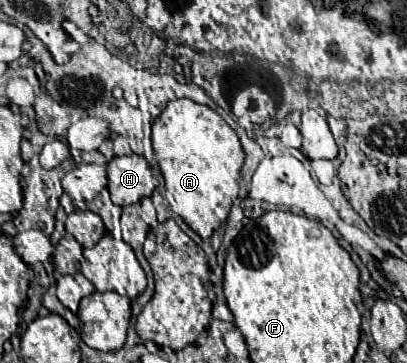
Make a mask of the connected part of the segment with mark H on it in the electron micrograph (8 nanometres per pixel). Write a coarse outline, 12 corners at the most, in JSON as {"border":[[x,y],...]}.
{"border":[[115,156],[107,164],[117,206],[137,204],[157,188],[143,156]]}

